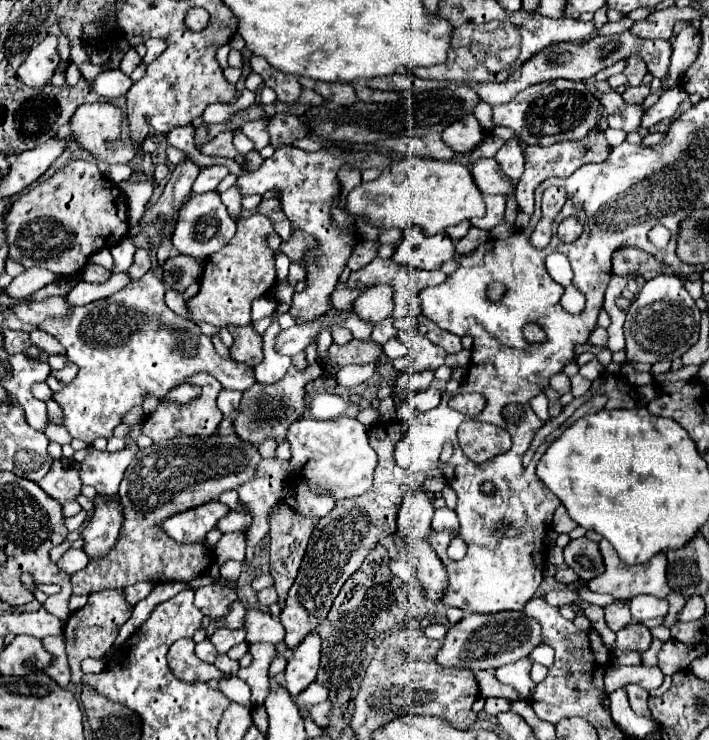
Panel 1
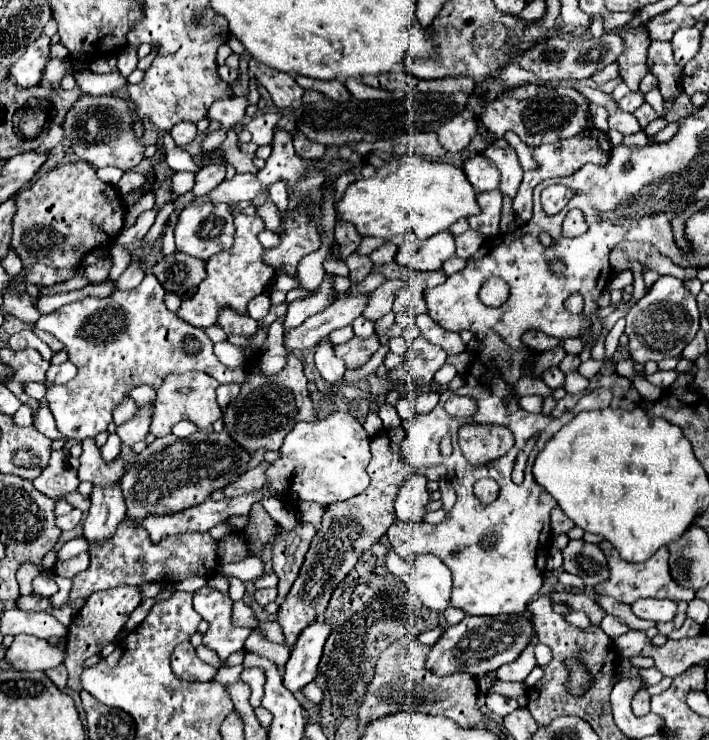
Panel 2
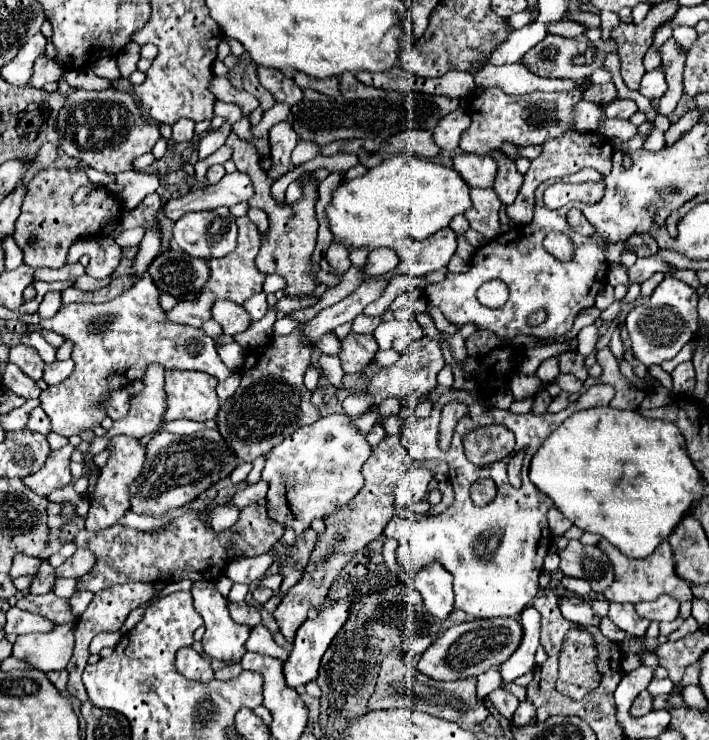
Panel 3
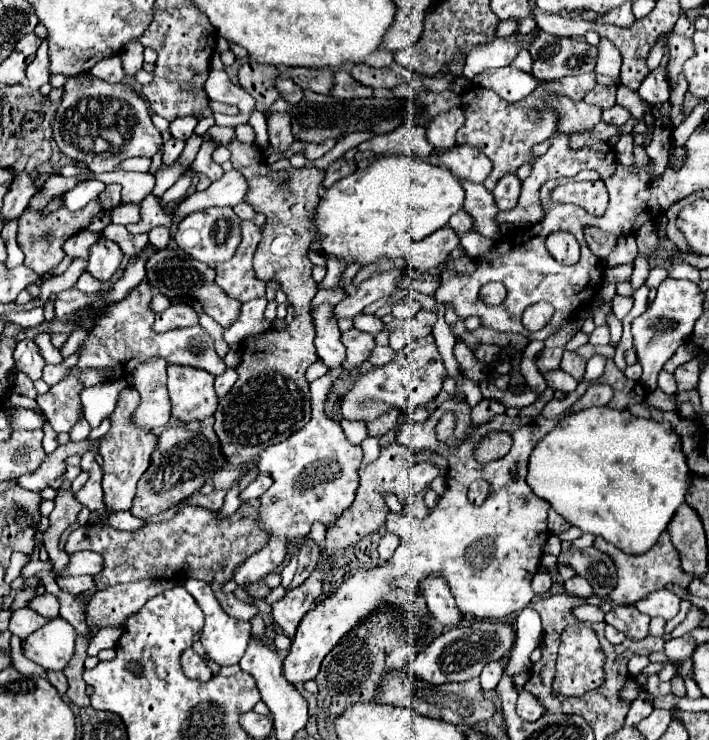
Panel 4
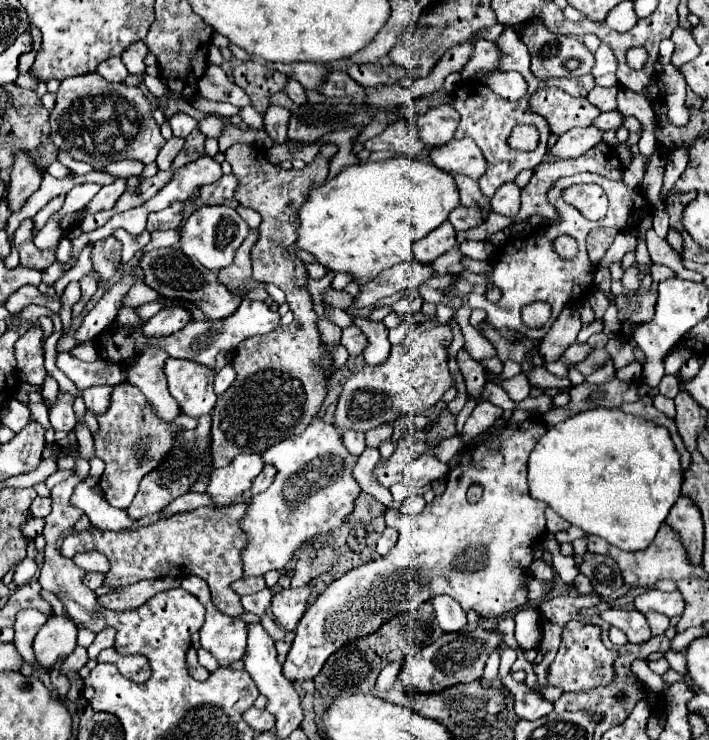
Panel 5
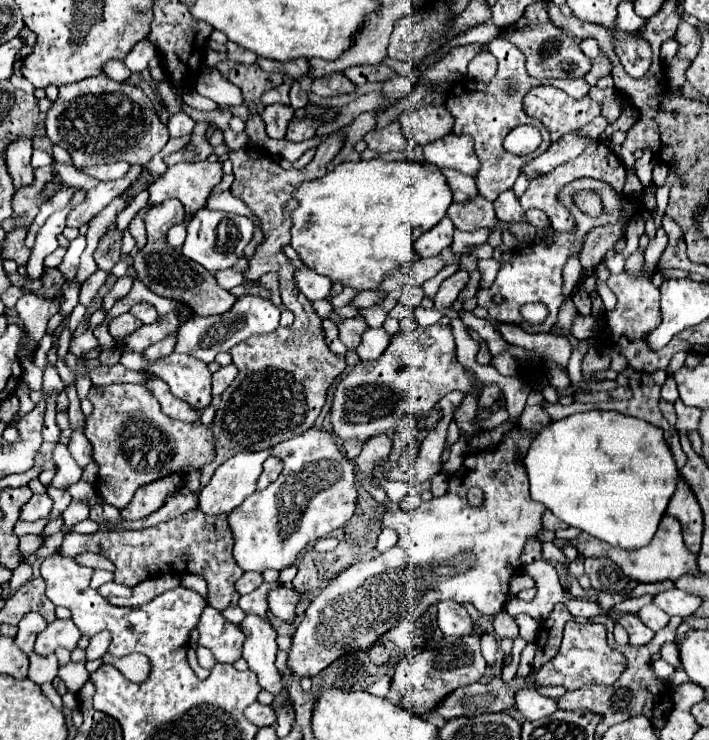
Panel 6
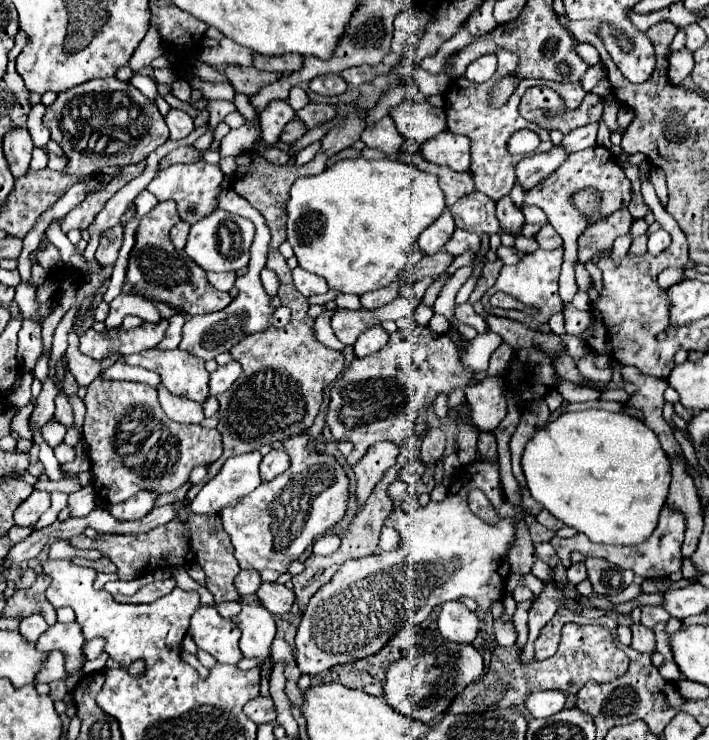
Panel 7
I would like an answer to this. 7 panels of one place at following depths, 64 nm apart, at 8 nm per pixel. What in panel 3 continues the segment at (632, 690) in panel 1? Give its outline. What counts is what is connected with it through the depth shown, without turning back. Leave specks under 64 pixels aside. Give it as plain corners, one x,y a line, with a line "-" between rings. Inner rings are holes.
644,690
644,692
640,692
640,694
636,696
636,700
632,702
630,716
638,718
638,716
644,716
644,714
648,714
648,712
652,712
652,710
654,710
654,708
652,708
652,696
650,696
648,690

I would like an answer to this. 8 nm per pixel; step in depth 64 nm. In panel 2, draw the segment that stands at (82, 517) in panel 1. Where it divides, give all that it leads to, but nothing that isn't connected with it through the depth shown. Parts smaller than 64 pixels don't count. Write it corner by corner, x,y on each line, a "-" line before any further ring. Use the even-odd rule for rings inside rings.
73,509
70,513
56,518
56,525
63,531
74,529
83,517
83,512
78,509

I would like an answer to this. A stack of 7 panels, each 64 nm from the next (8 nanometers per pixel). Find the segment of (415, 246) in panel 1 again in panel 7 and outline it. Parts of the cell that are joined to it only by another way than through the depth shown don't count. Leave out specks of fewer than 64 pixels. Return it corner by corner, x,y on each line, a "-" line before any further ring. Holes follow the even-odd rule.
446,208
440,218
436,222
432,222
420,236
418,236
418,244
422,248
424,254
436,254
438,250
442,250
442,246
450,240
452,232
454,232
454,220
450,214
450,208

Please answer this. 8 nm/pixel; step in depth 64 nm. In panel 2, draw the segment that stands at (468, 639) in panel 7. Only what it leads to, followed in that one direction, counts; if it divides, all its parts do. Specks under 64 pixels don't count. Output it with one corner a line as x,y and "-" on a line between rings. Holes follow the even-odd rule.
418,556
412,570
412,586
422,600
422,604
430,610
444,612
450,606
452,592
452,574
446,564
442,564
436,556

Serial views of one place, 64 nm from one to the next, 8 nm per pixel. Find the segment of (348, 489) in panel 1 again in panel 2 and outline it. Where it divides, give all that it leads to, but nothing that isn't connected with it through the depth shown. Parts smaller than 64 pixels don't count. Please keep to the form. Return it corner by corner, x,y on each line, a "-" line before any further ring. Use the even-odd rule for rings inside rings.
332,412
318,422
296,424
284,438
278,454
280,458
270,462
266,470
266,480
278,498
286,498
288,494
292,500
330,506
334,502
350,500
364,492
370,484
366,474
370,460
370,436
350,412

